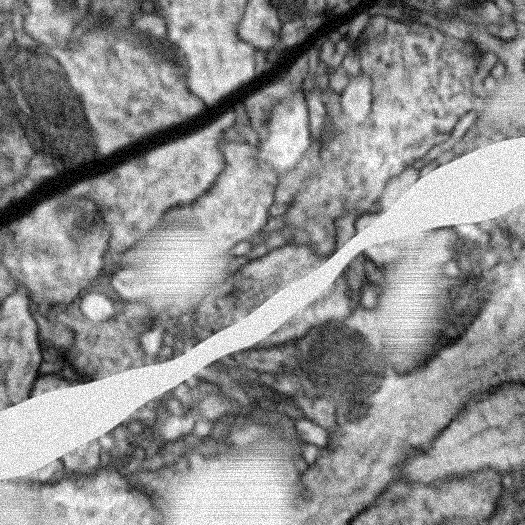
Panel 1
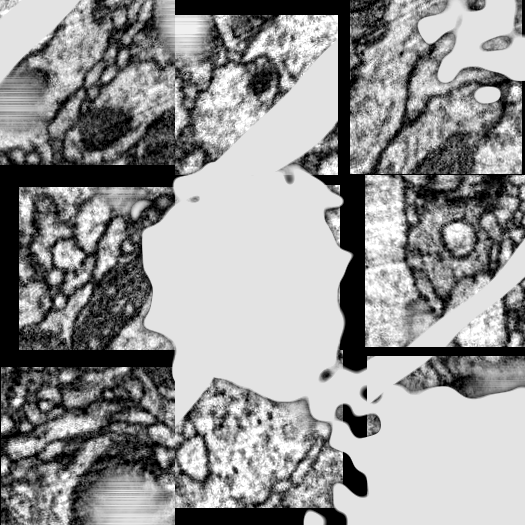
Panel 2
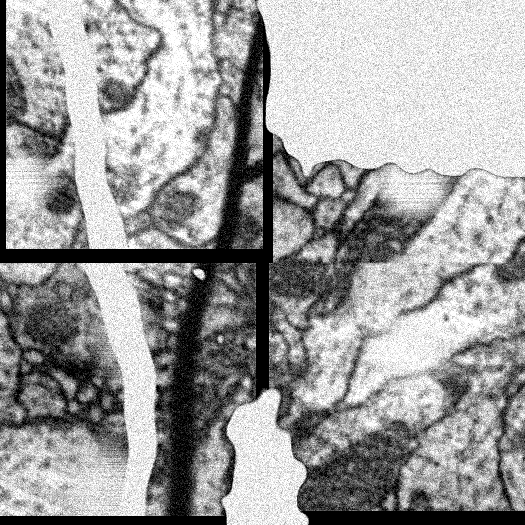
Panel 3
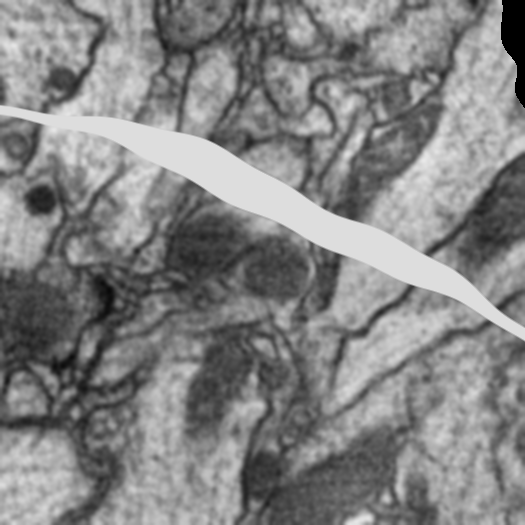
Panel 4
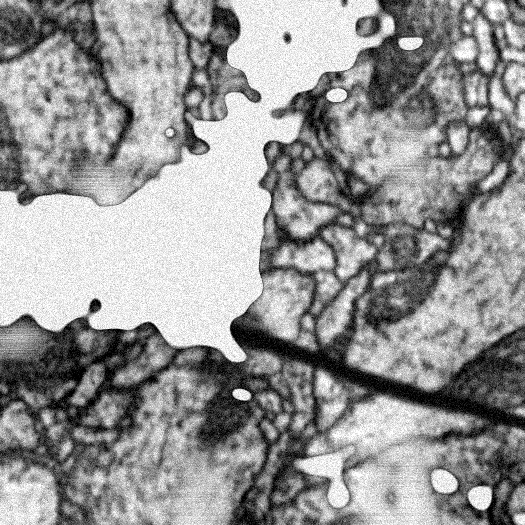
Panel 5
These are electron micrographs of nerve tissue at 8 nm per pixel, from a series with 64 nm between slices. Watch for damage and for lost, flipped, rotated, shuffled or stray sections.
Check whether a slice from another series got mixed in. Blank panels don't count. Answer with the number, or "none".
none

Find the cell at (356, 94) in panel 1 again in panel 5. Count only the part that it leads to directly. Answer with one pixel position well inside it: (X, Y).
(317, 183)

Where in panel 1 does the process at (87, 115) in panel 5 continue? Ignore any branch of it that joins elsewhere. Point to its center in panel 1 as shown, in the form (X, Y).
(122, 116)

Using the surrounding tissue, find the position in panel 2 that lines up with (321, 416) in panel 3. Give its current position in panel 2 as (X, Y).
(382, 148)

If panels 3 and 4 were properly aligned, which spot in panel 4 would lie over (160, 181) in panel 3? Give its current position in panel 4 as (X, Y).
(98, 185)

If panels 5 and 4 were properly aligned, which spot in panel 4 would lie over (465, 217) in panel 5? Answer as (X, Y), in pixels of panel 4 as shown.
(449, 60)

